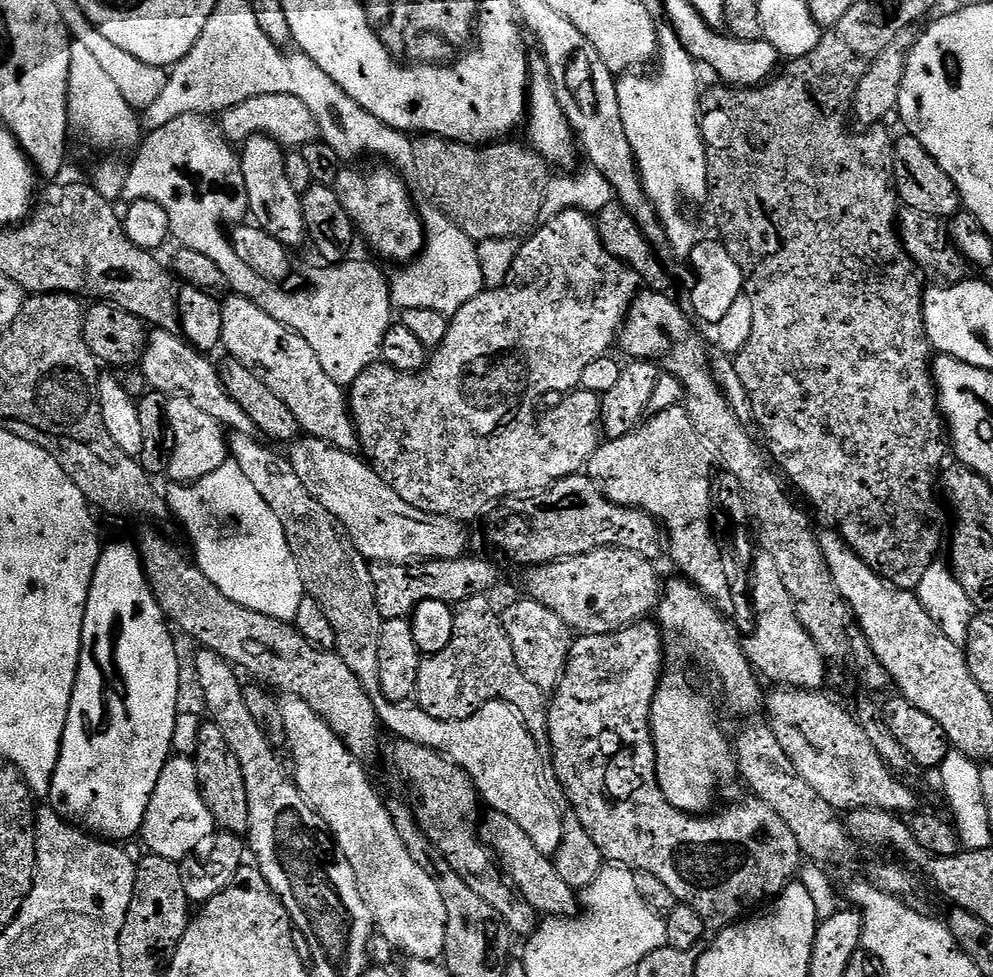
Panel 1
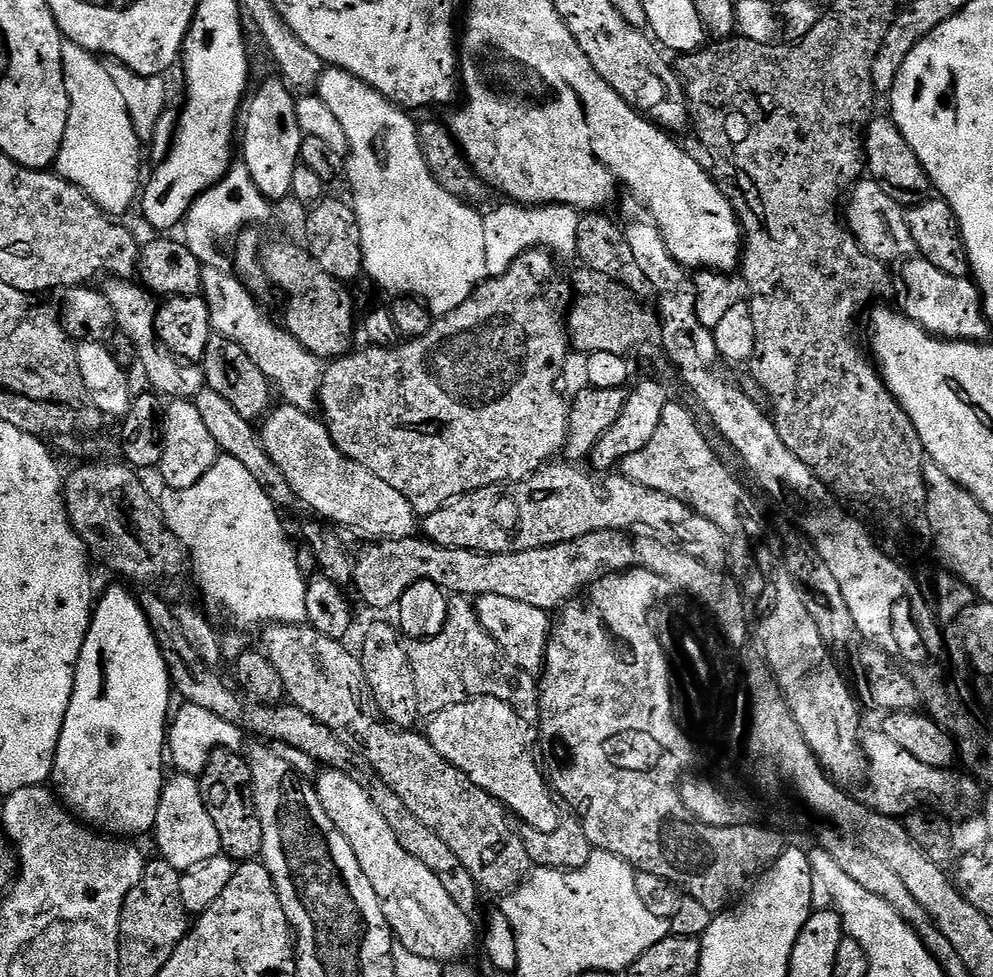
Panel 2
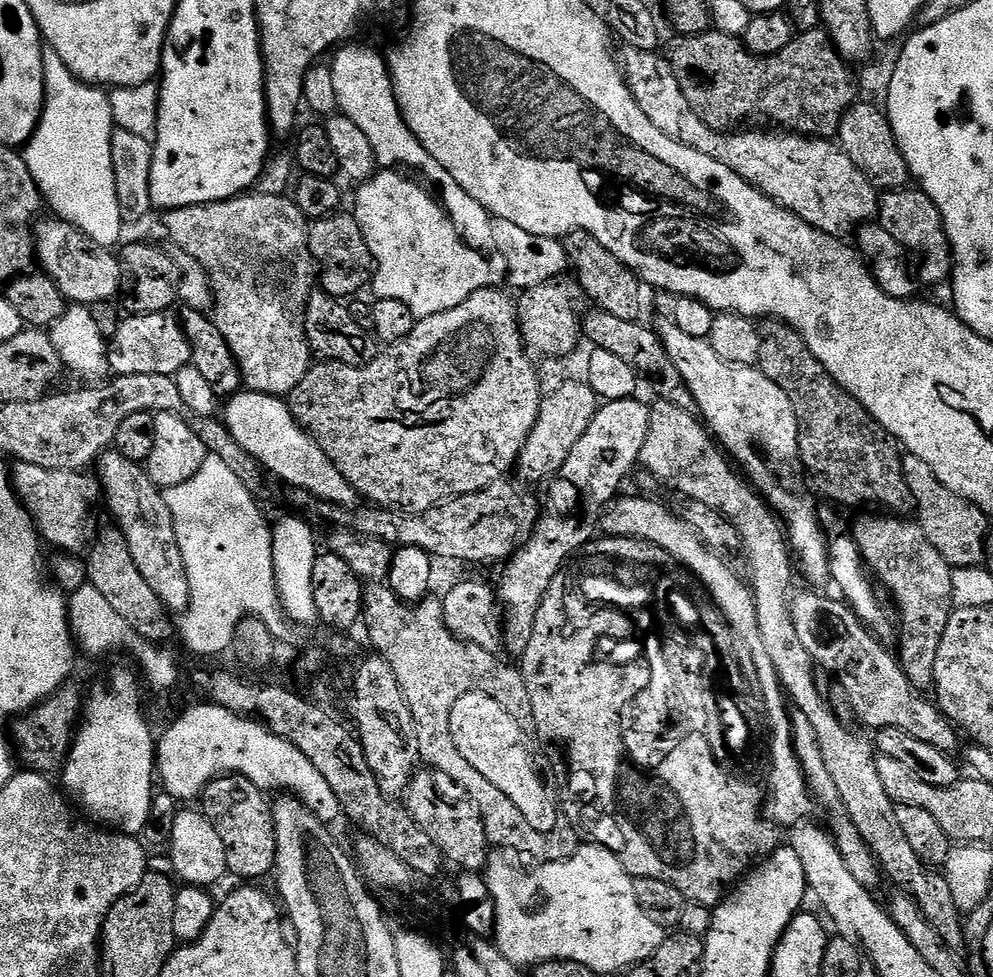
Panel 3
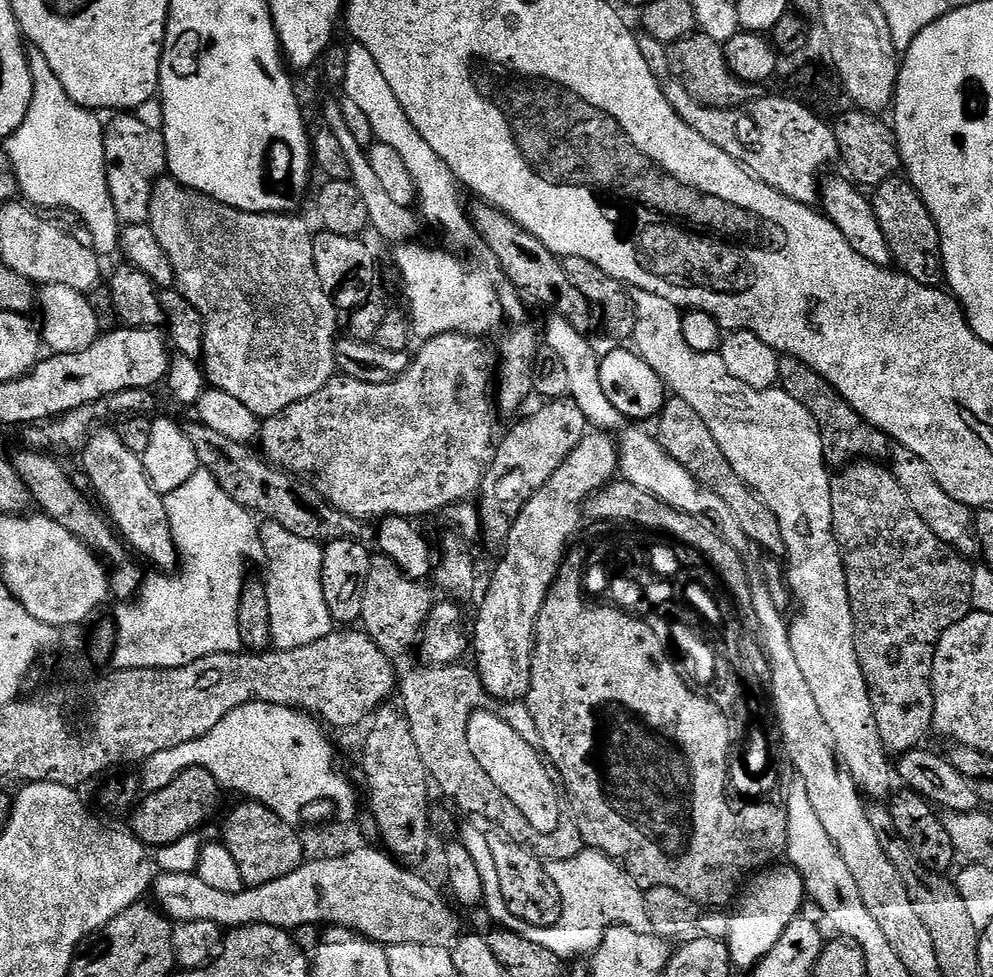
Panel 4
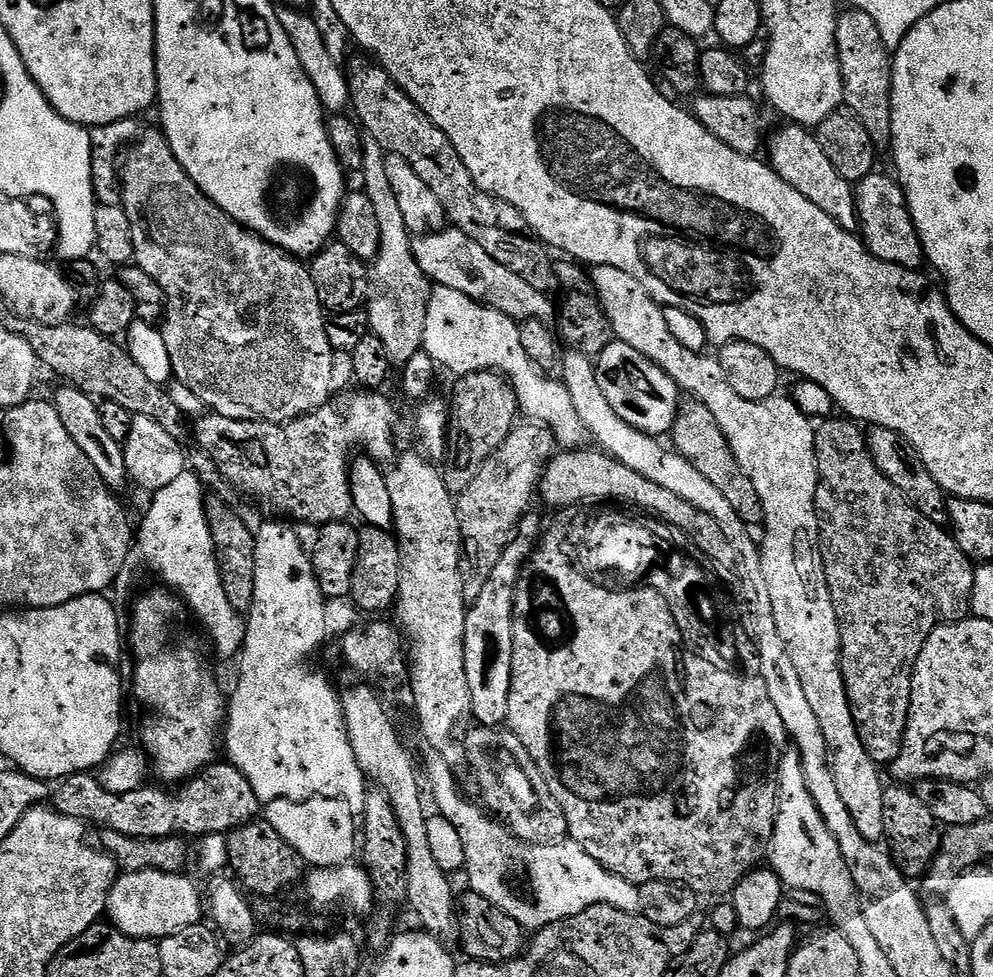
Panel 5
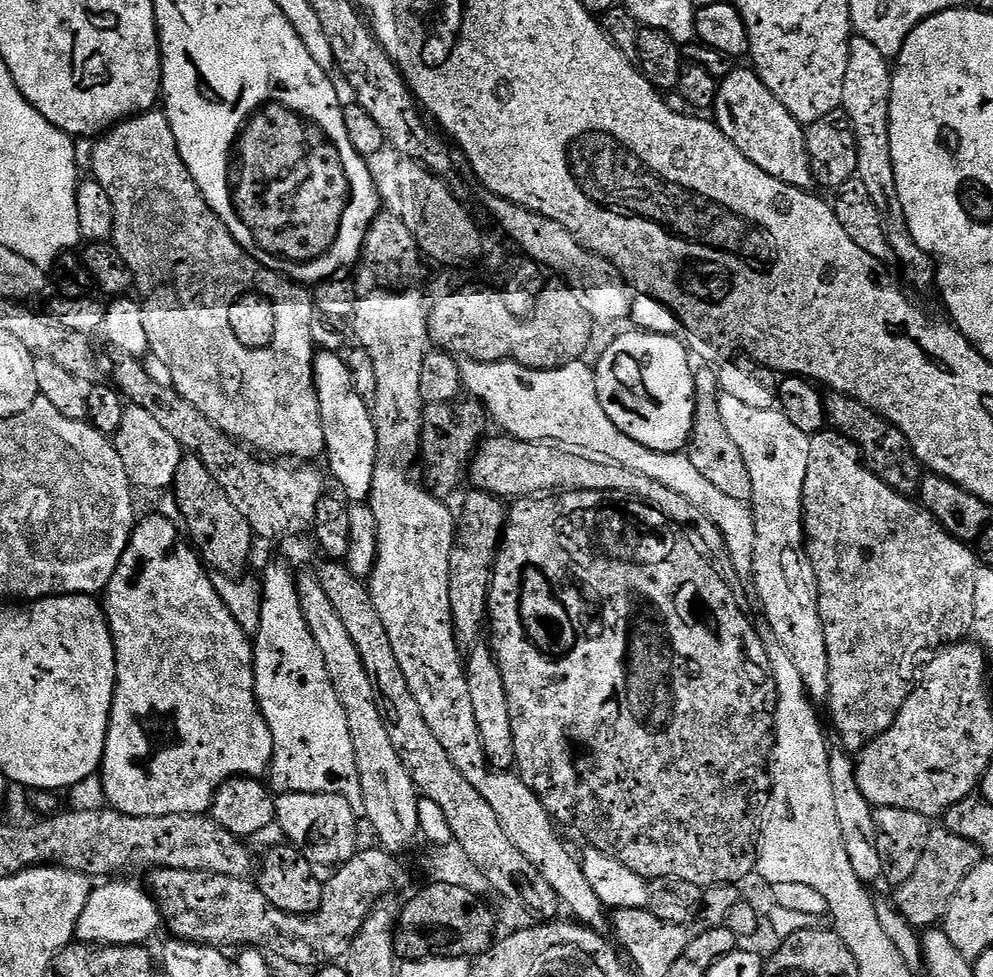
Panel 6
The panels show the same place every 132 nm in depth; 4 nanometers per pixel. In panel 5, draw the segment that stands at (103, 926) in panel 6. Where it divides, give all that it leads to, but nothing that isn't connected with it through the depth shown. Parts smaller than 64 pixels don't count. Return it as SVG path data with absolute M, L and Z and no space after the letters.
M142 870L117 875L116 885L108 895L106 916L119 932L159 942L170 934L178 934L178 930L186 930L186 926L201 923L203 912L205 915L205 897L188 874Z

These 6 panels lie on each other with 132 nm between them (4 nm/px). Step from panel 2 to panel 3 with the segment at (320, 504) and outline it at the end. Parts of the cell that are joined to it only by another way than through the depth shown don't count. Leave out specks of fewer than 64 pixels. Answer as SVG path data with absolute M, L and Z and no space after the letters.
M241 390L236 395L227 397L222 408L222 421L230 434L234 434L234 442L238 442L238 446L242 446L242 450L253 456L264 471L277 481L280 479L292 485L290 487L293 489L308 492L318 500L345 510L357 507L356 487L340 473L338 466L334 466L319 442L300 425L287 399Z

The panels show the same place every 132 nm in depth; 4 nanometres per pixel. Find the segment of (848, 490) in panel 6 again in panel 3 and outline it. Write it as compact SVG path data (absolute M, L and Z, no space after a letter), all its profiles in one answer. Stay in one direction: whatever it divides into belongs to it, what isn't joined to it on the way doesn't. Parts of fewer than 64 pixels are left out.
M876 514L880 516L864 516L856 524L856 532L854 531L854 539L856 545L860 548L860 553L864 555L864 563L868 565L871 575L875 577L881 585L885 584L886 587L892 591L892 596L896 599L896 604L900 607L900 616L898 612L898 620L904 623L904 637L900 640L900 652L898 651L898 659L900 661L900 667L904 669L904 672L910 678L910 682L921 690L928 690L933 687L934 684L934 662L936 661L936 655L938 654L938 646L942 642L942 636L946 634L946 626L948 625L948 619L951 618L954 611L954 605L952 602L952 565L946 562L946 558L942 558L942 554L938 554L938 550L934 550L934 546L930 546L930 538L926 538L923 527L919 523L904 520L908 518L901 518L896 514Z

